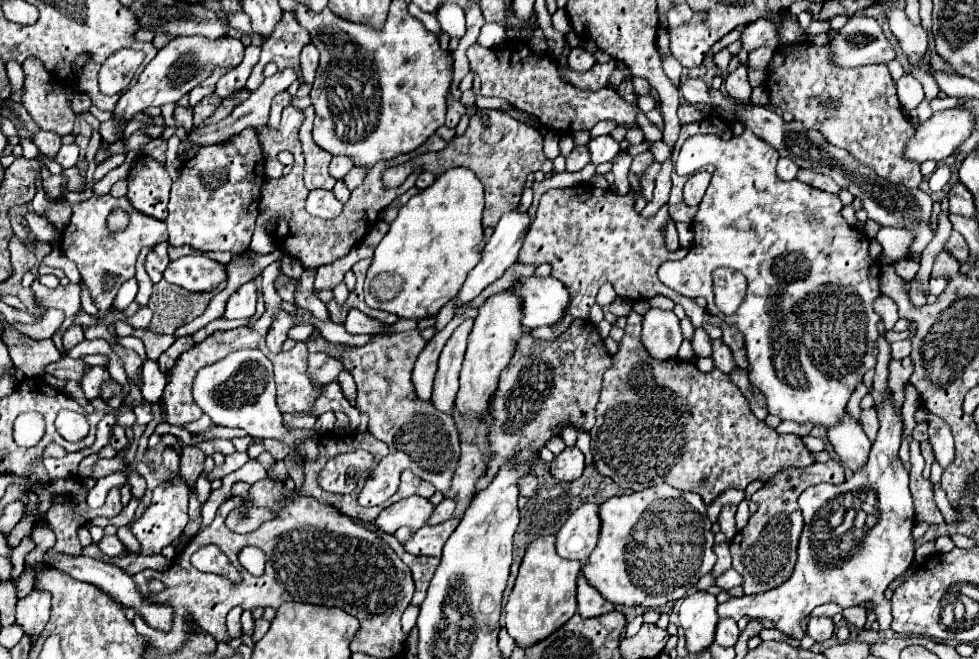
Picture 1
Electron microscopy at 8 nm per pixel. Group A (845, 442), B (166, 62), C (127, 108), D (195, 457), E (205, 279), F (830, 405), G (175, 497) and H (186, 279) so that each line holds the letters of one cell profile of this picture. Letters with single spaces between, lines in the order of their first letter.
A
B C
D
E H
F
G

